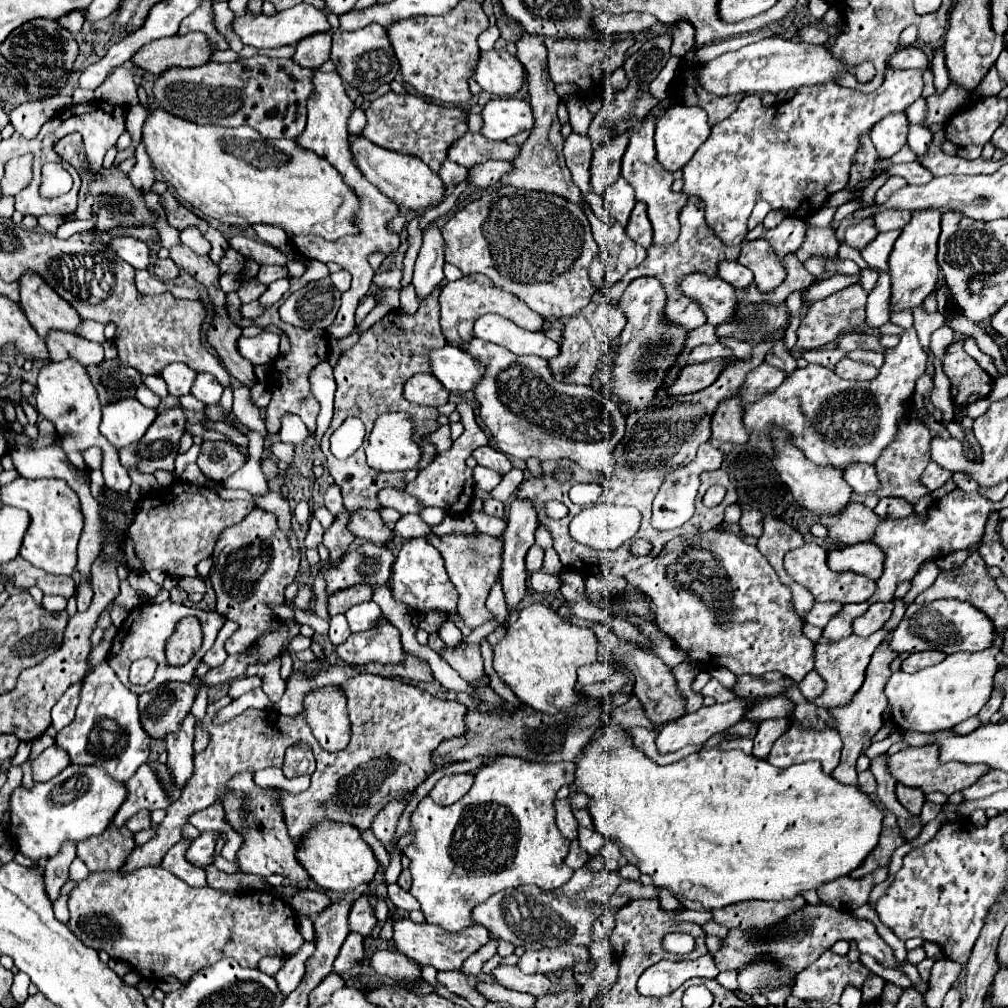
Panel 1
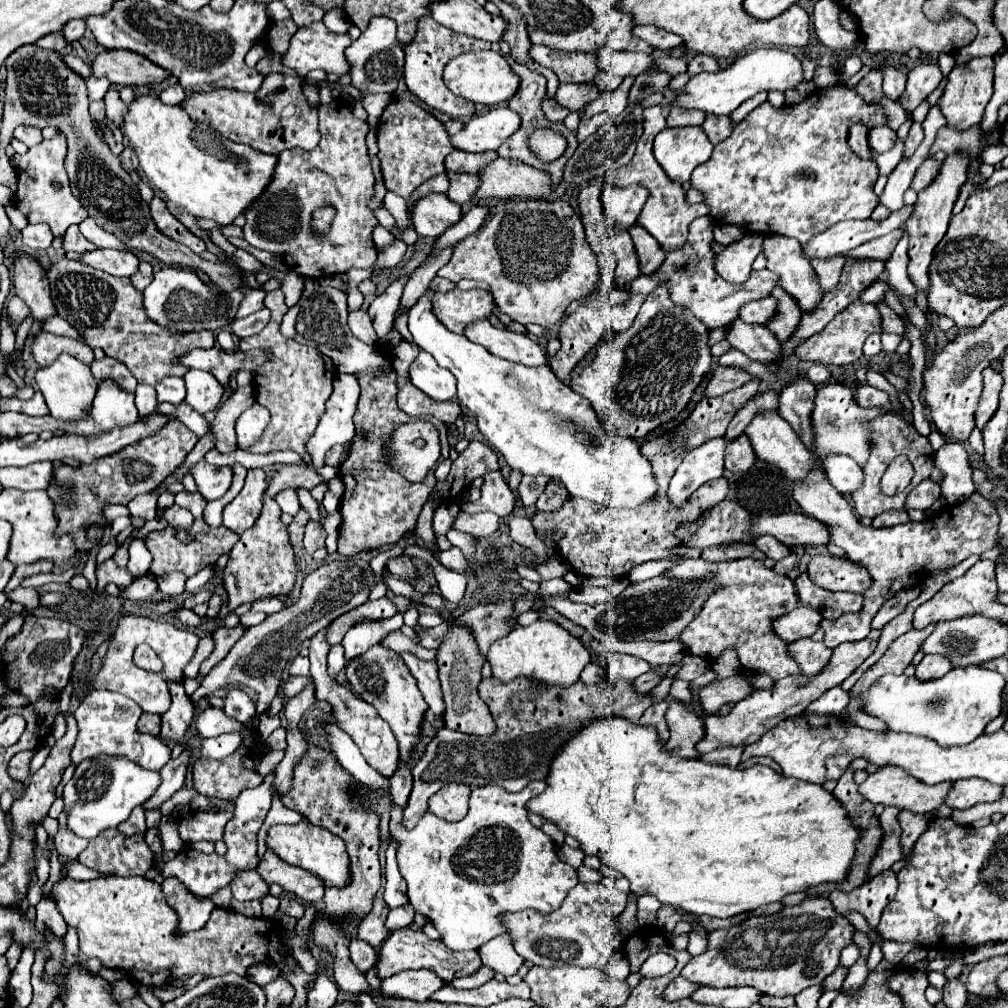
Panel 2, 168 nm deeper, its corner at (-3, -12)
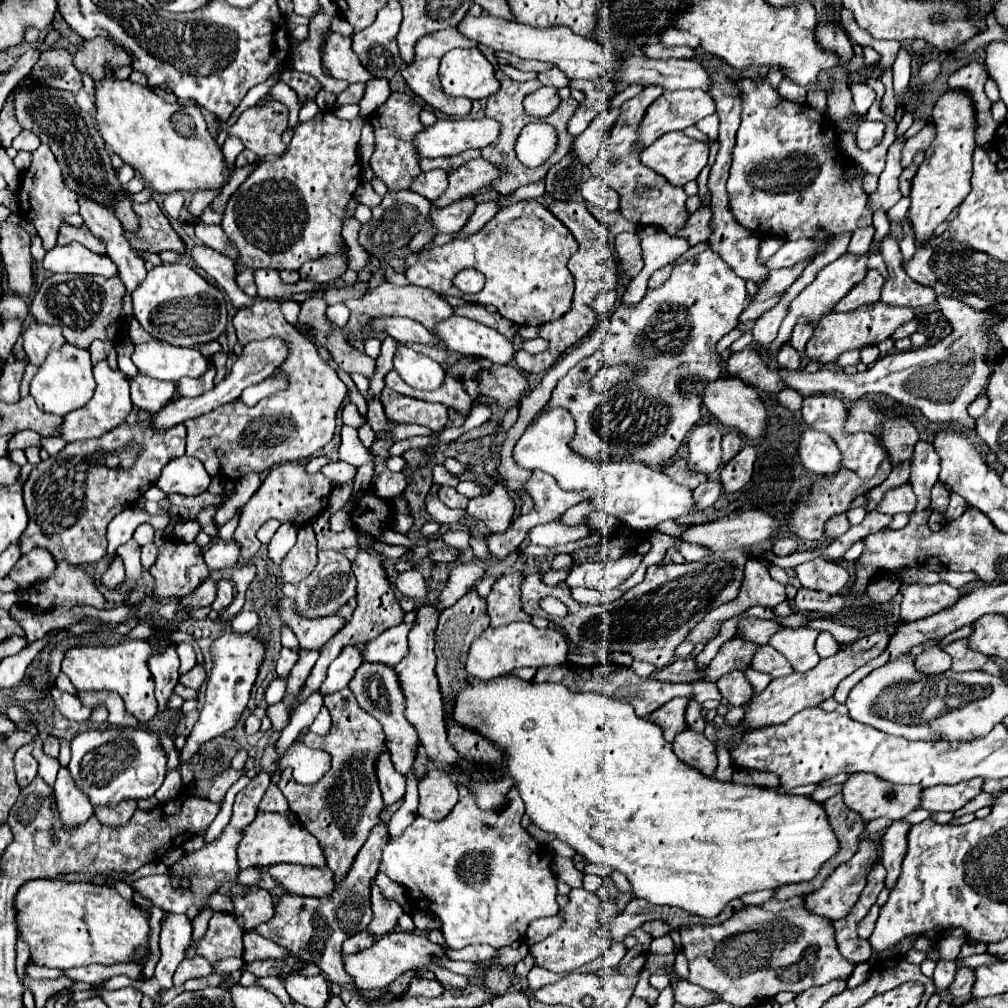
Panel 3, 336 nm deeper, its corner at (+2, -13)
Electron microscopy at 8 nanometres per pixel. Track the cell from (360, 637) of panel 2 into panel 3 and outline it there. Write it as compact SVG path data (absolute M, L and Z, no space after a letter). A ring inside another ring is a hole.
M347 646L347 648L329 664L327 678L323 680L323 684L321 684L321 688L319 688L321 696L335 694L335 692L347 688L349 682L351 682L351 678L355 676L355 670L359 668L359 664L361 664L359 648Z

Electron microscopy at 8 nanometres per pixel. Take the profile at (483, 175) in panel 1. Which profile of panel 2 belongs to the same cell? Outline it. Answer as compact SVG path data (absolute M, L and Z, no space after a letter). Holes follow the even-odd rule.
M448 173L450 177L450 189L448 189L448 197L458 203L464 205L468 201L472 201L476 197L476 189L480 189L480 177L478 175L460 175L460 173Z

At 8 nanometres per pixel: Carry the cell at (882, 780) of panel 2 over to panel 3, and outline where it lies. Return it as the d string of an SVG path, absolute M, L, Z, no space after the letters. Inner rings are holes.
M851 774L847 782L841 786L843 802L849 810L857 812L863 822L871 822L875 818L889 818L889 820L899 820L907 816L911 810L919 808L921 800L921 788L919 786L897 786L891 782L885 782L873 774Z

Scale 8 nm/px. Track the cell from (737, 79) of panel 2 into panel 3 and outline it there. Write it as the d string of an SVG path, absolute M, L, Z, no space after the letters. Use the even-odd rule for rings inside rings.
M665 90L647 110L645 110L645 116L641 120L641 126L639 126L639 146L633 148L635 152L643 152L645 148L649 148L657 138L661 138L663 134L667 132L673 132L673 130L685 130L687 126L693 126L697 124L701 118L709 116L715 112L715 102L713 98L703 92L703 90Z

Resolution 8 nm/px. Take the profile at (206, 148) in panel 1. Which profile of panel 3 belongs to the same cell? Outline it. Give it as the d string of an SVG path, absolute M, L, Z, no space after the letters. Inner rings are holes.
M111 68L105 70L103 80L99 80L95 86L95 112L93 114L95 114L95 122L105 144L125 164L133 166L143 176L143 180L151 184L151 188L157 192L175 192L175 190L197 192L205 188L225 186L233 172L231 168L225 166L223 154L217 148L213 136L207 132L207 124L197 106L169 104L163 98L159 98L149 86L141 86L131 80L117 80Z

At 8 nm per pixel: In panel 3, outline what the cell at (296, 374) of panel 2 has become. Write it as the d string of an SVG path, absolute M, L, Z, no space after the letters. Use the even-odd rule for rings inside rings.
M261 300L253 306L241 308L233 318L237 340L247 344L251 340L263 340L283 336L291 340L291 356L277 370L289 374L289 388L263 398L255 406L245 406L241 400L225 404L209 414L187 420L187 454L203 462L209 476L221 476L225 480L239 480L247 472L263 472L281 462L303 462L321 450L335 432L335 416L345 398L345 384L337 378L317 354L317 348L305 340L293 324L289 324L279 308L277 300Z

